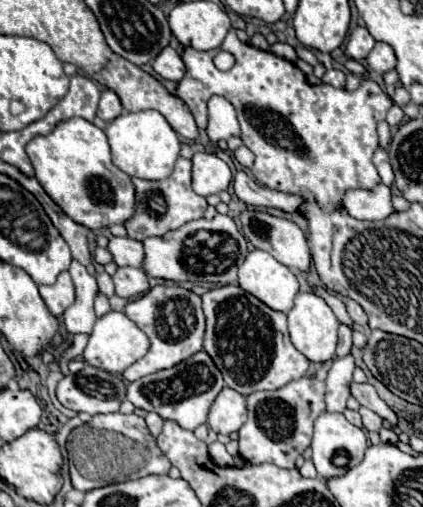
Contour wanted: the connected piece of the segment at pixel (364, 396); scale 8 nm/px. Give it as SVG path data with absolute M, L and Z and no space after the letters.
M351 383L351 395L367 409L375 411L383 421L391 423L393 427L397 427L397 415L387 407L387 403L383 399L379 399L379 395L375 393L375 387L371 387L369 383Z

